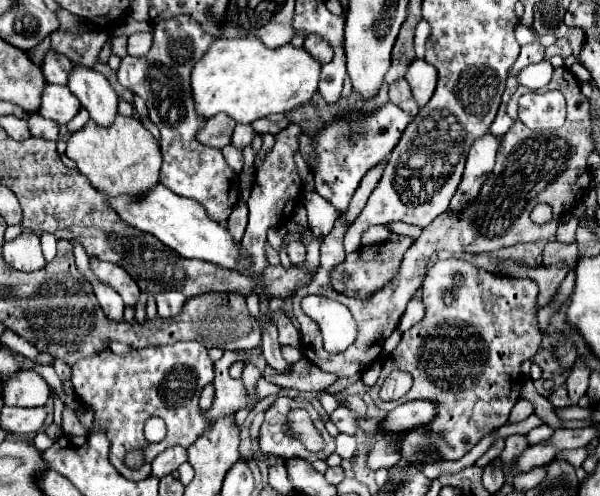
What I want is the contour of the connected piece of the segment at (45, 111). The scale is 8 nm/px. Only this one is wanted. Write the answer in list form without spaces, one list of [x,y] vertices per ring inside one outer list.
[[[48,83],[44,87],[42,103],[38,111],[42,117],[64,125],[78,113],[78,109],[80,109],[80,101],[72,95],[72,91],[66,85]]]

